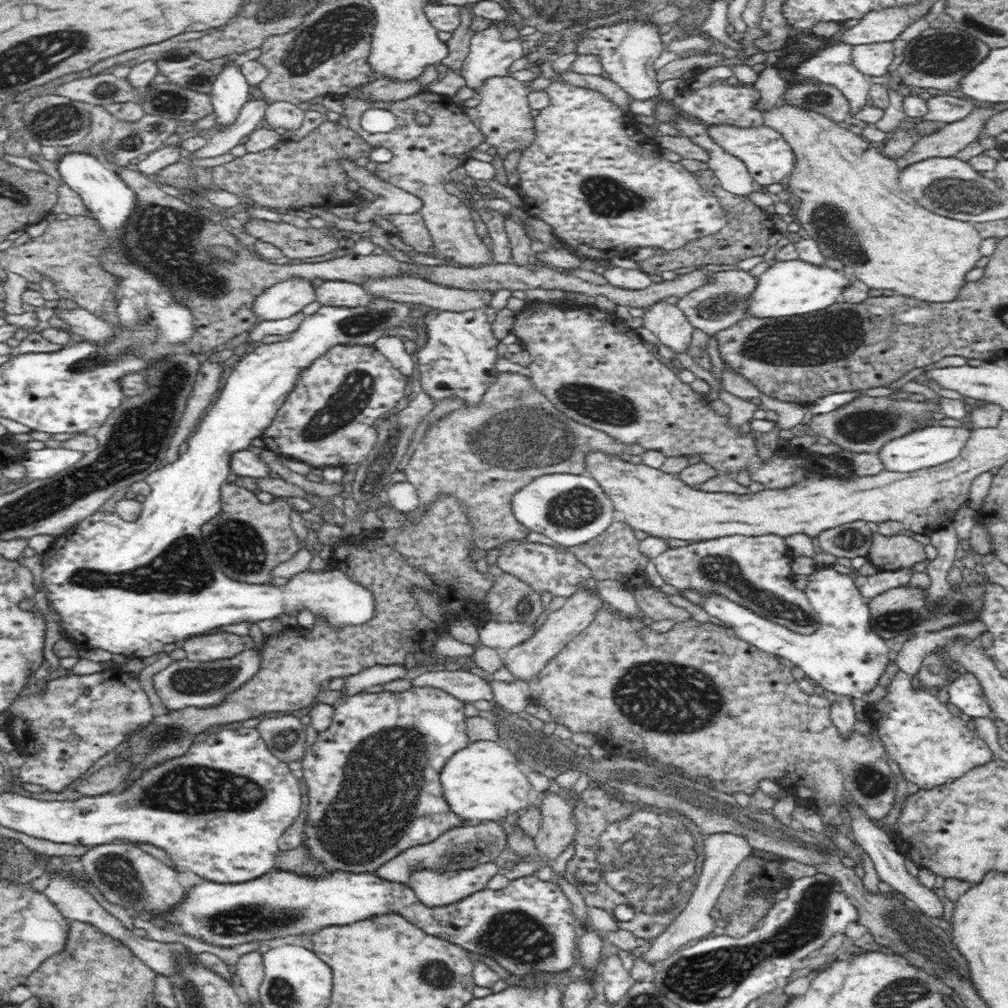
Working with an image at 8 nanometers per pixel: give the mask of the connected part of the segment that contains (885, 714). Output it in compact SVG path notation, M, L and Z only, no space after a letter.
M894 672L894 676L890 676L890 684L886 684L886 696L882 696L878 706L870 712L880 716L874 725L877 725L886 756L896 760L906 780L910 784L918 784L921 789L958 780L972 768L994 759L987 744L978 738L978 731L966 727L966 722L952 715L936 692L922 686L914 675Z

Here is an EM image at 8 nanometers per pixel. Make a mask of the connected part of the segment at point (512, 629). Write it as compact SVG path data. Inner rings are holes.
M485 621L477 628L478 643L484 648L500 650L501 653L530 639L534 626L518 622Z

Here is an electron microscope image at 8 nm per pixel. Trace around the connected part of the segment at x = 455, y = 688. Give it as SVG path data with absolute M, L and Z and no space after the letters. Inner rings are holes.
M462 669L456 671L426 672L412 680L417 687L434 687L458 697L463 703L476 700L494 700L490 681Z

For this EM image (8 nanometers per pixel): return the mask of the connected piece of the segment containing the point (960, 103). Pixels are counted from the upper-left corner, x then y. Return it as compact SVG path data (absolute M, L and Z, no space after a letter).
M957 93L934 95L925 100L928 112L924 120L941 121L942 124L953 123L966 118L975 108L973 102Z

